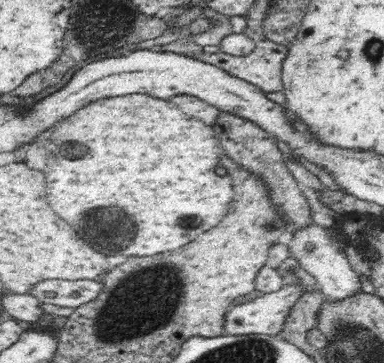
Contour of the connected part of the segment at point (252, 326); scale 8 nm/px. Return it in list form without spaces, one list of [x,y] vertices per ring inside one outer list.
[[[287,285],[241,306],[232,306],[226,314],[225,332],[231,335],[278,335],[293,305],[307,291],[306,286]]]

